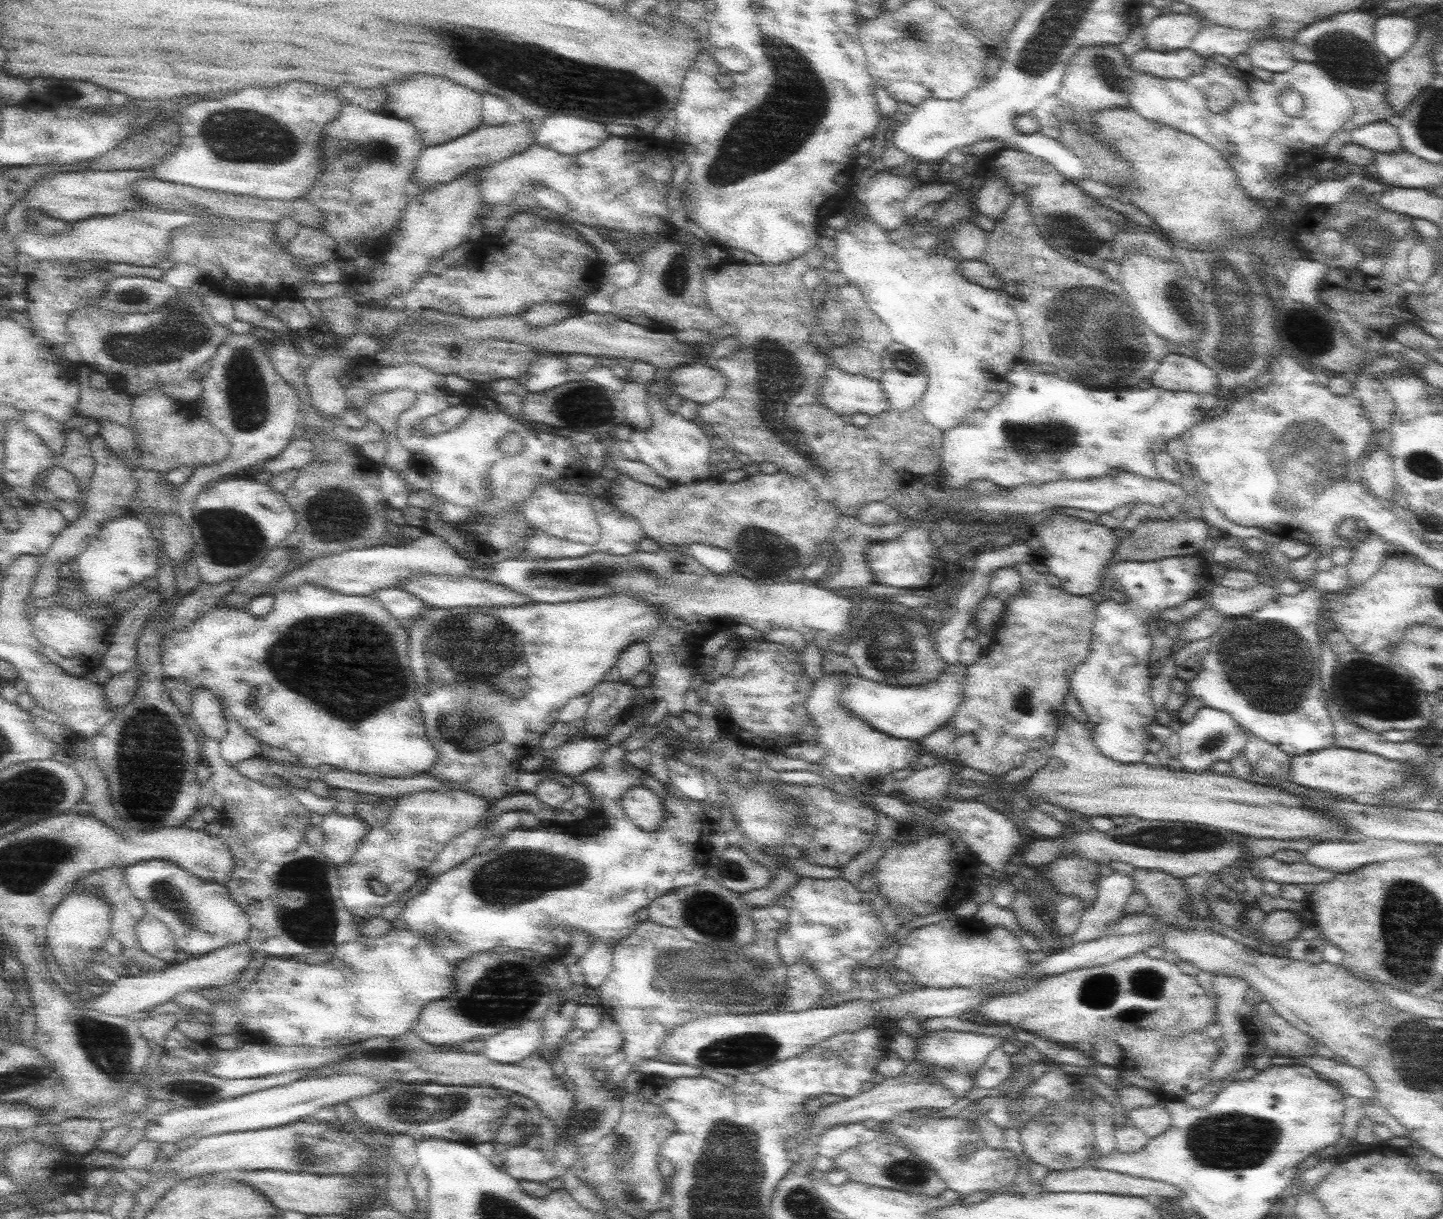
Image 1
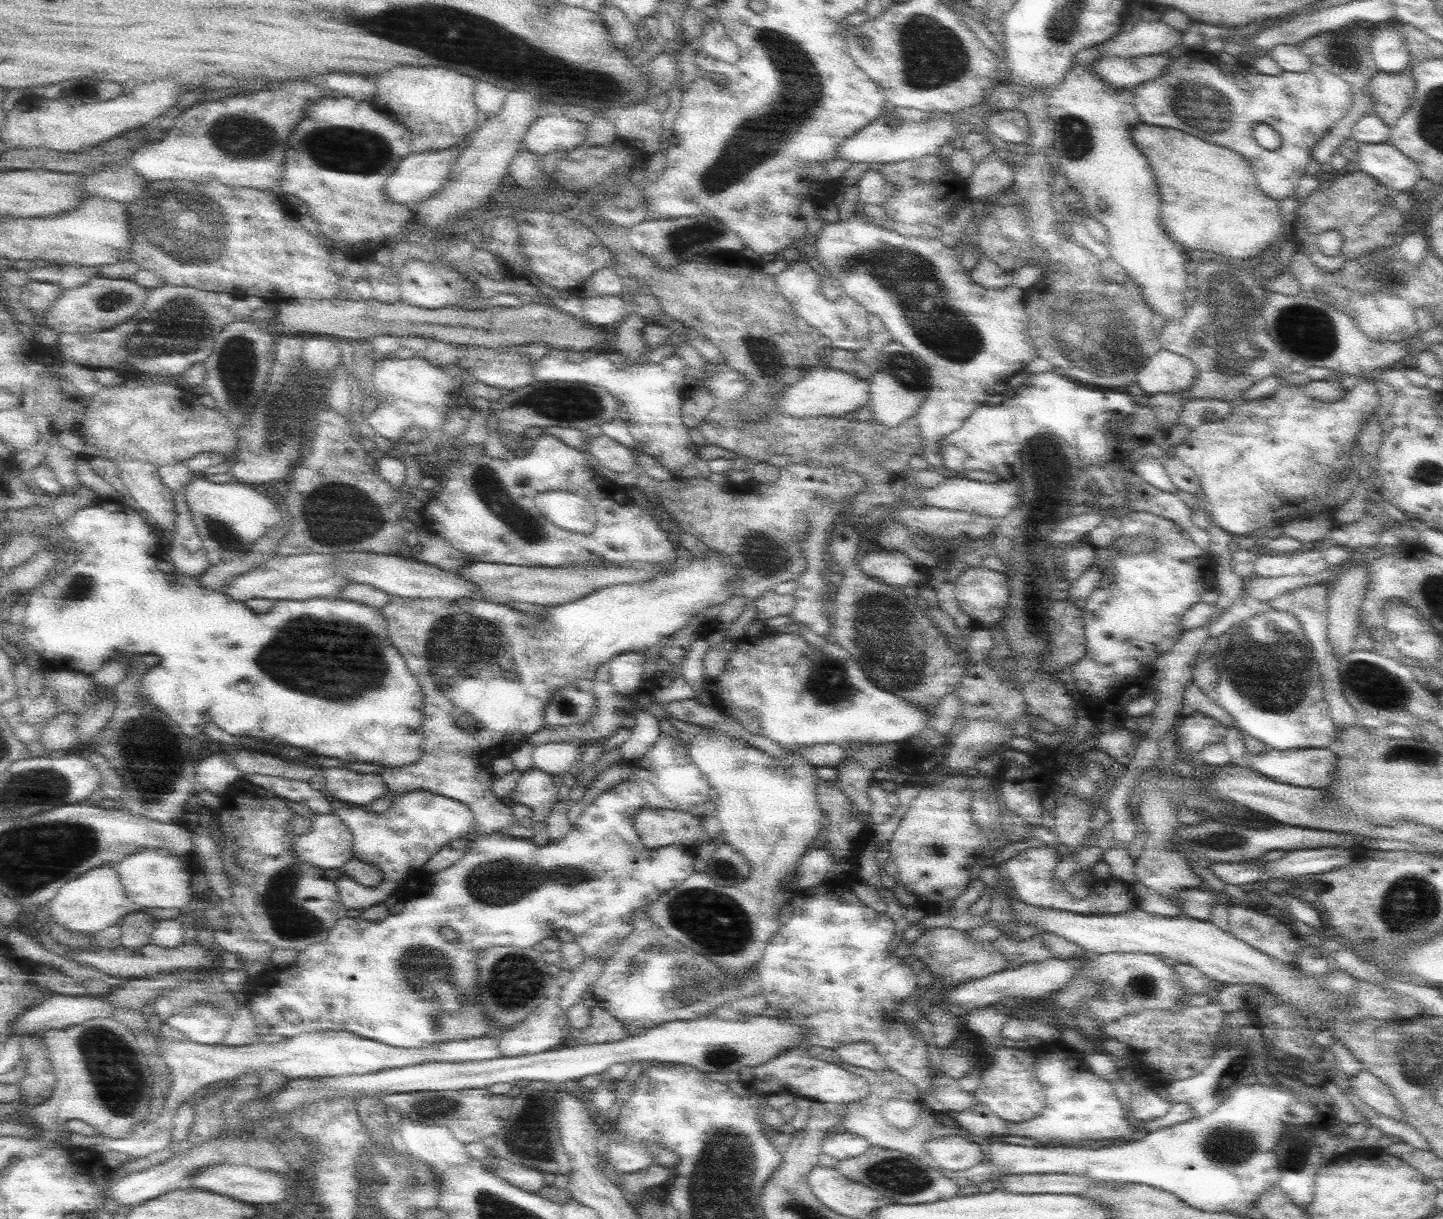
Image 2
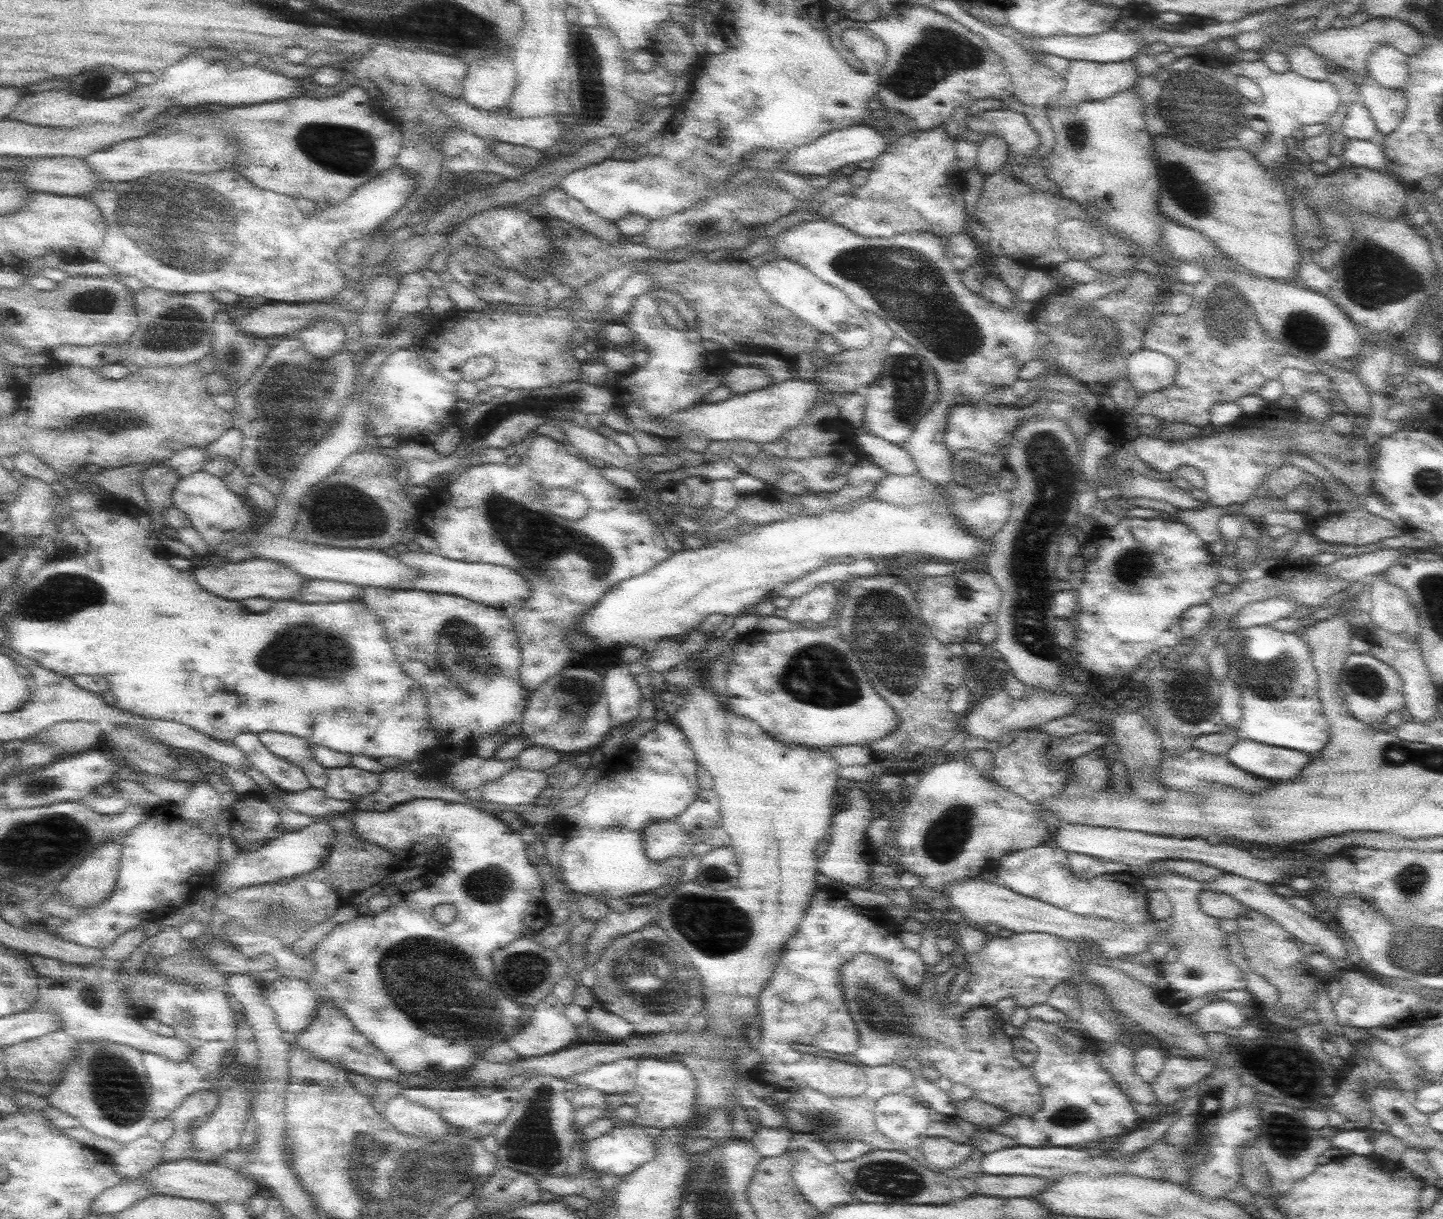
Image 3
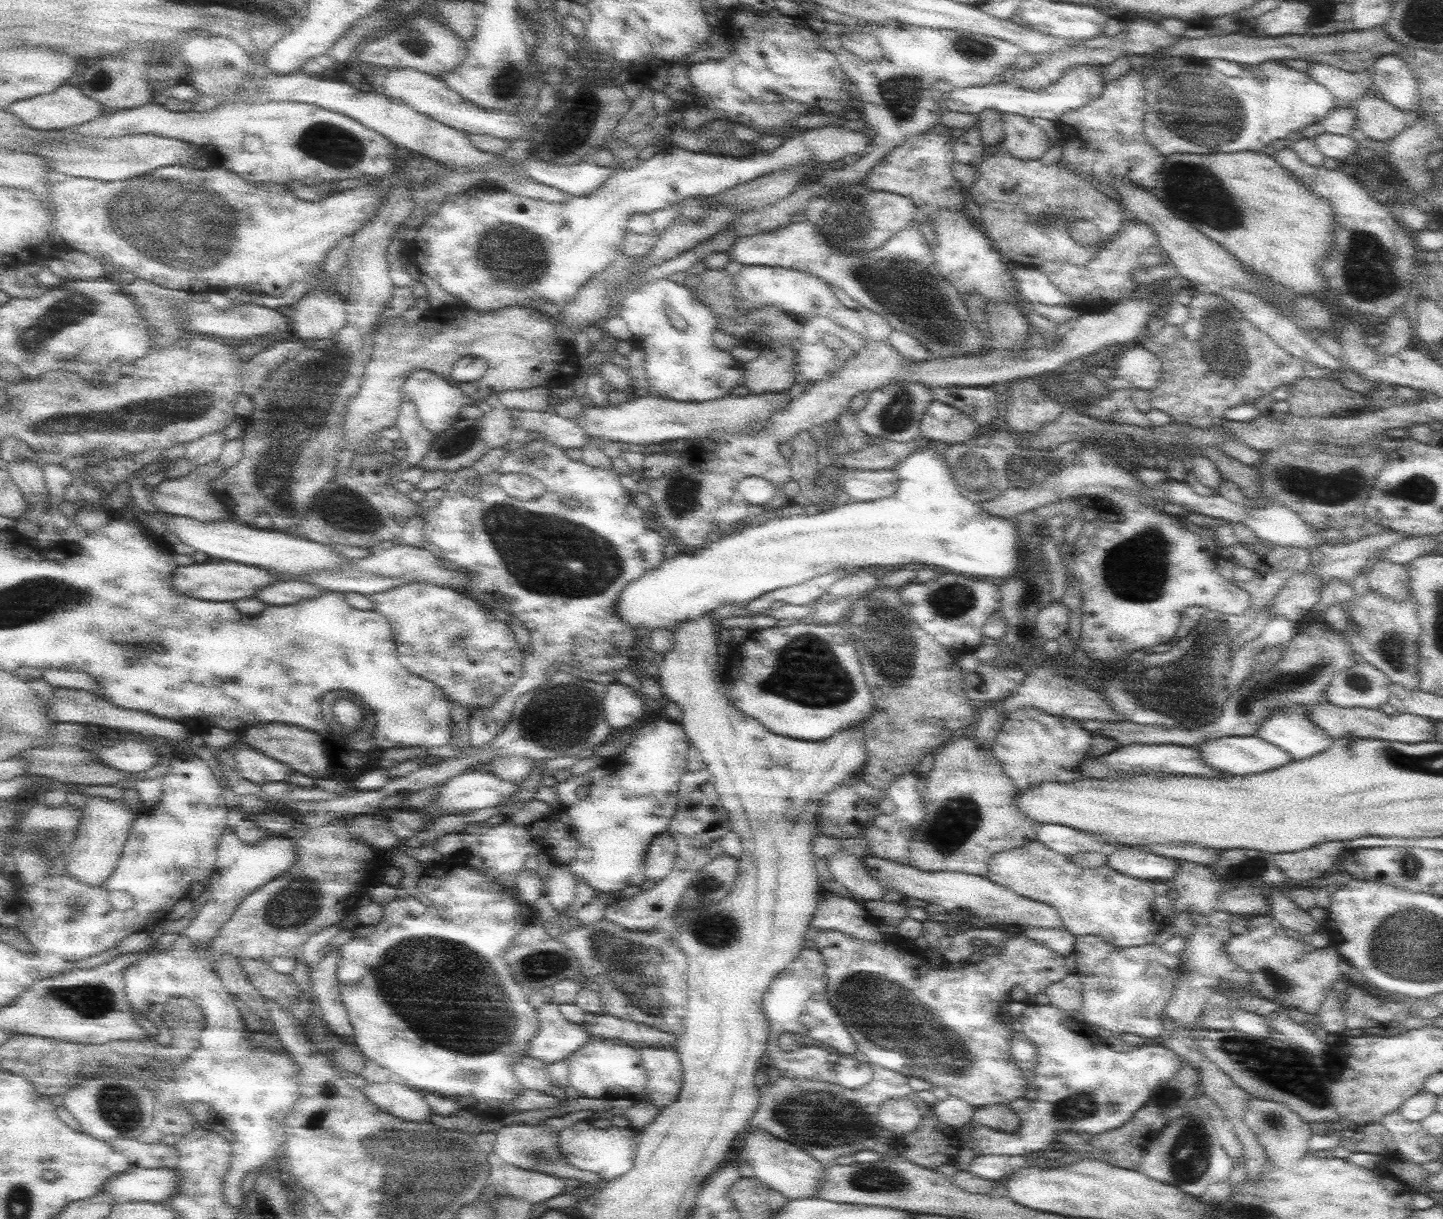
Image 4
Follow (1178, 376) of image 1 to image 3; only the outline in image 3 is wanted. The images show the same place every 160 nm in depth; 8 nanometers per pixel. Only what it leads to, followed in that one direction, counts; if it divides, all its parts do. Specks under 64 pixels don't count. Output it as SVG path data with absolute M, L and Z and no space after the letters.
M1143 348L1130 356L1127 371L1135 390L1144 395L1168 388L1175 381L1177 364L1167 354Z

